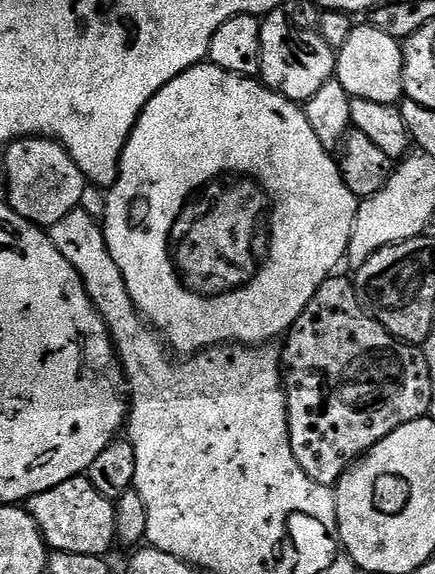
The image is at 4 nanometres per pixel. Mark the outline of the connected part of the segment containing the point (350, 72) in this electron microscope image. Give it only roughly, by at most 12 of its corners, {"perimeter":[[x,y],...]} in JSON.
{"perimeter":[[353,25],[335,81],[352,98],[394,106],[405,97],[404,47]]}

